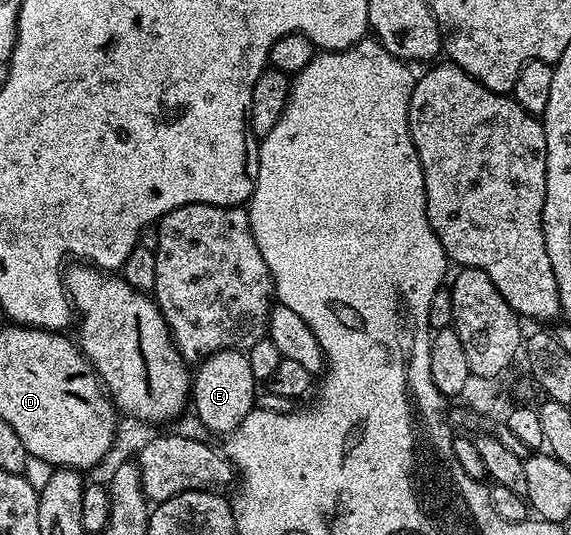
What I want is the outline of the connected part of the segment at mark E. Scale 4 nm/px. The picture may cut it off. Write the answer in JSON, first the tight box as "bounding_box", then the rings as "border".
{"bounding_box":[191,349,259,437],"border":[[[219,349],[196,364],[191,375],[191,411],[209,431],[227,437],[255,409],[259,380],[251,373],[248,354],[235,349]]]}

